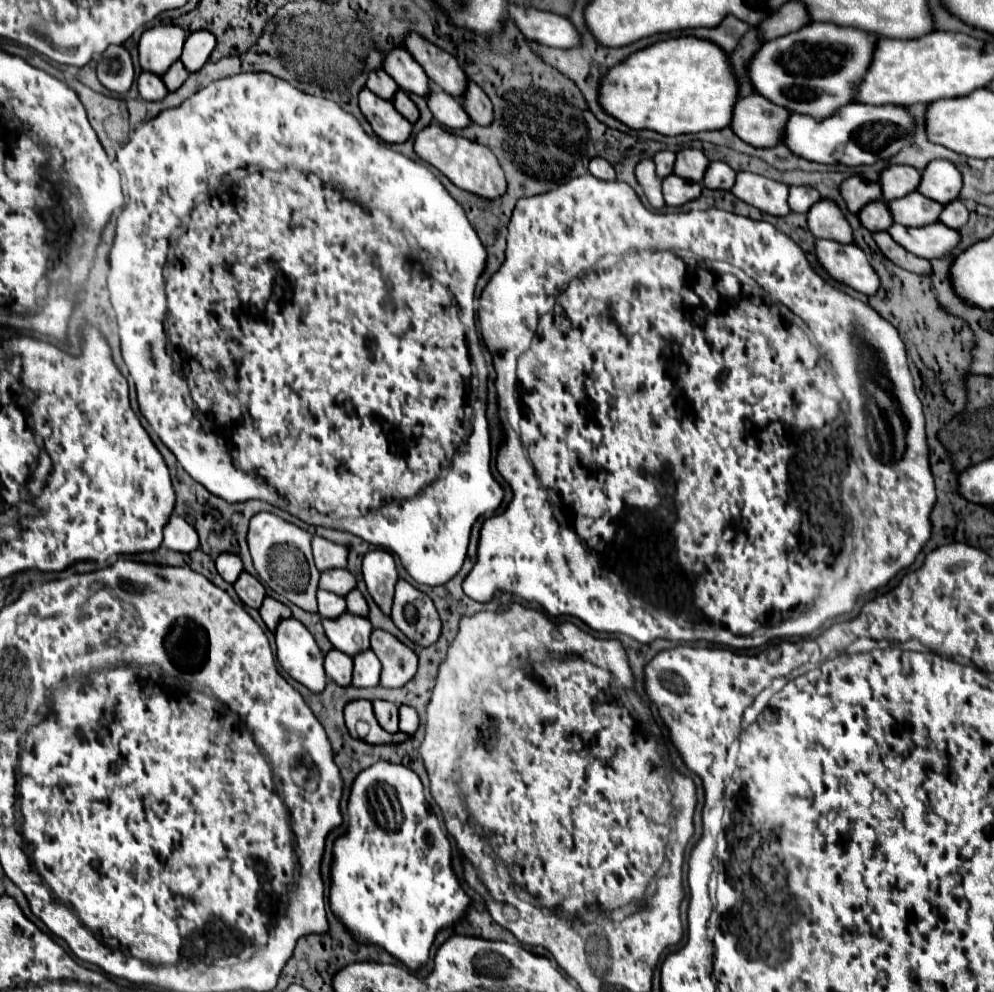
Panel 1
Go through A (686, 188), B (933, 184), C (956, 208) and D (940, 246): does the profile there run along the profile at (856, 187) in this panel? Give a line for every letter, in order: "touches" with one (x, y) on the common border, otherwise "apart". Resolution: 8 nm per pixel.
A: apart
B: apart
C: apart
D: apart

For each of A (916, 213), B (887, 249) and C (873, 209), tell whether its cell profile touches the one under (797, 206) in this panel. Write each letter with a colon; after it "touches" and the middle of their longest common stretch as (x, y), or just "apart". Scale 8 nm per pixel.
A: apart
B: apart
C: apart

